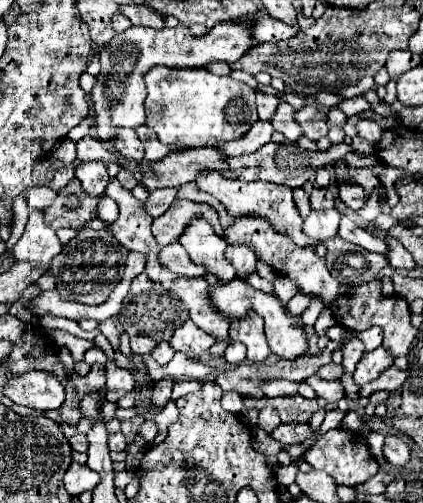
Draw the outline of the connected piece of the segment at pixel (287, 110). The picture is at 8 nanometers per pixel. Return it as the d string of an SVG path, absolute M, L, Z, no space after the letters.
M279 101L277 109L275 109L273 117L271 117L271 125L273 125L273 129L279 131L279 133L283 133L285 139L291 141L291 143L297 141L297 137L303 135L301 129L299 129L299 125L297 125L295 119L293 119L293 113L295 113L295 109L293 109L289 103Z

